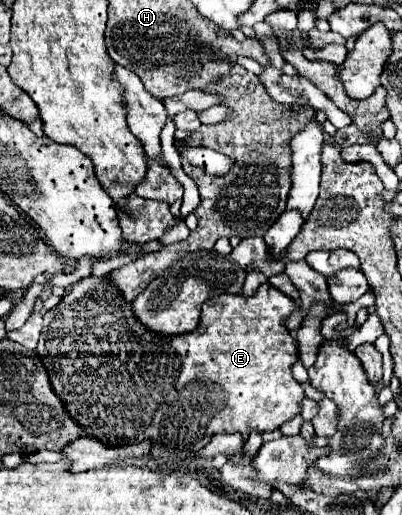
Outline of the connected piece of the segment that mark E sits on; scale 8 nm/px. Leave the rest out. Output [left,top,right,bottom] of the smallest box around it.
[35,275,305,469]

